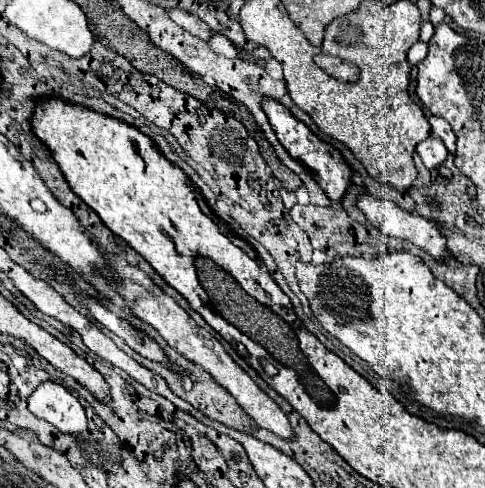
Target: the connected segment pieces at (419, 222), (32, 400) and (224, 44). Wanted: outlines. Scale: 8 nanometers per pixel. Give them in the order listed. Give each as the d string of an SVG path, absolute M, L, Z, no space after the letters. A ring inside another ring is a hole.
M371 194L361 196L359 202L357 202L357 206L359 206L361 212L367 216L367 220L369 220L375 228L383 230L385 234L395 236L395 238L399 238L399 240L407 240L407 242L411 242L413 246L419 246L419 248L427 250L433 258L437 258L437 260L441 260L441 262L447 260L447 258L451 258L451 256L447 254L447 238L443 238L439 226L437 226L433 220L423 218L423 216L419 216L419 214L411 214L411 212L407 212L405 208L401 208L399 204L389 202L389 200L381 200L381 198L371 196Z
M43 382L37 386L37 390L29 396L29 410L37 418L48 415L49 422L71 422L71 434L81 434L87 430L83 406L61 384Z
M215 34L215 36L209 40L209 46L211 46L217 54L221 54L221 56L227 56L227 58L239 58L239 50L237 50L227 38L223 38L221 34Z

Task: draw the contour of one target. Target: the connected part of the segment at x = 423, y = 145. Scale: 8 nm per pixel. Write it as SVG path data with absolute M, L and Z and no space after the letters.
M429 136L427 140L423 140L423 142L417 144L417 154L421 156L425 168L433 170L433 168L437 168L437 166L441 166L445 162L445 158L447 158L449 152L447 152L445 144L441 142L441 138Z

